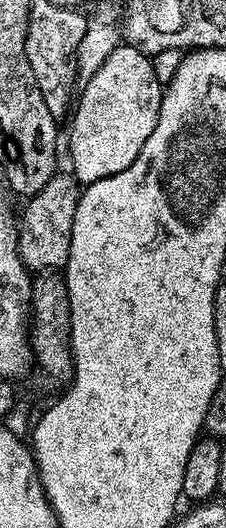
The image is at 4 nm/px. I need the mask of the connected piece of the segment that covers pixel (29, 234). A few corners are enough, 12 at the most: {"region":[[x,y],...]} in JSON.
{"region":[[57,173],[24,207],[20,259],[68,266],[82,187]]}

